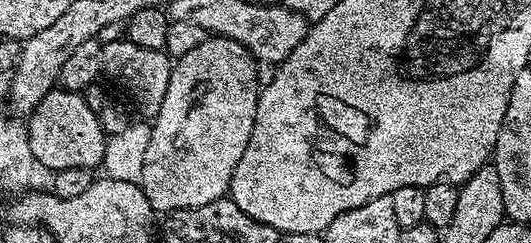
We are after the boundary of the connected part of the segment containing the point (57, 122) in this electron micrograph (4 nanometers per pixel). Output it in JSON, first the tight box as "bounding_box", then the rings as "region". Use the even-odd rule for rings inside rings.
{"bounding_box":[27,87,106,171],"region":[[[62,87],[54,88],[53,92],[43,99],[43,103],[39,103],[33,116],[28,118],[27,128],[31,151],[42,170],[93,171],[96,165],[98,168],[105,160],[106,133],[80,92],[69,92]]]}

